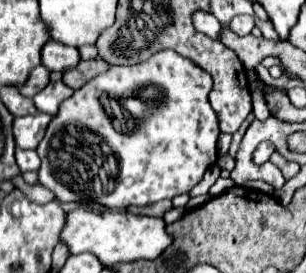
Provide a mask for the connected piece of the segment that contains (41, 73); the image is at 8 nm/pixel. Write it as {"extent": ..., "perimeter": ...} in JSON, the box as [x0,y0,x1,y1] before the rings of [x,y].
{"extent":[20,65,50,99],"perimeter":[[[38,65],[38,67],[32,69],[26,85],[20,87],[20,93],[22,93],[24,97],[30,97],[30,99],[32,99],[32,97],[34,97],[38,91],[42,91],[48,83],[50,83],[50,71],[48,71],[44,65]]]}

